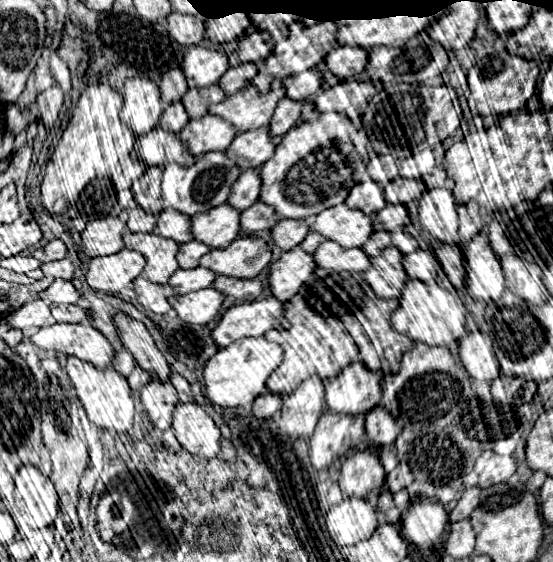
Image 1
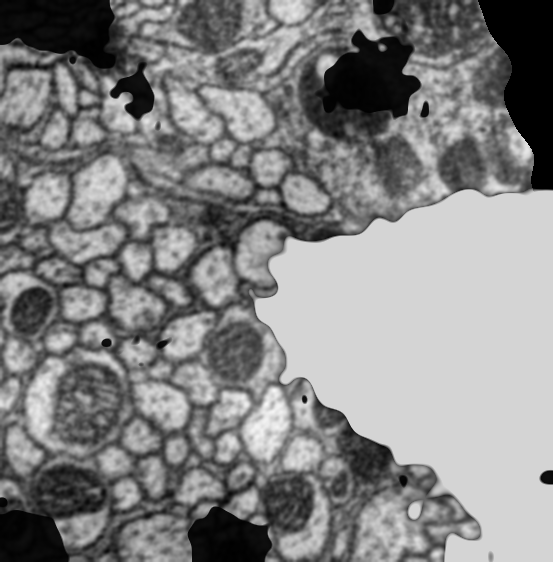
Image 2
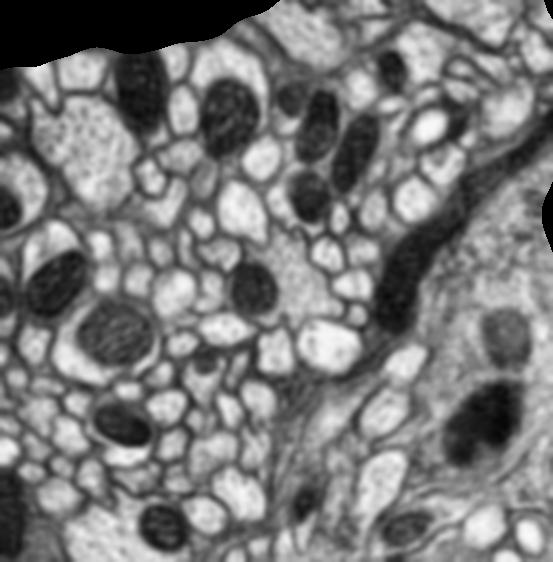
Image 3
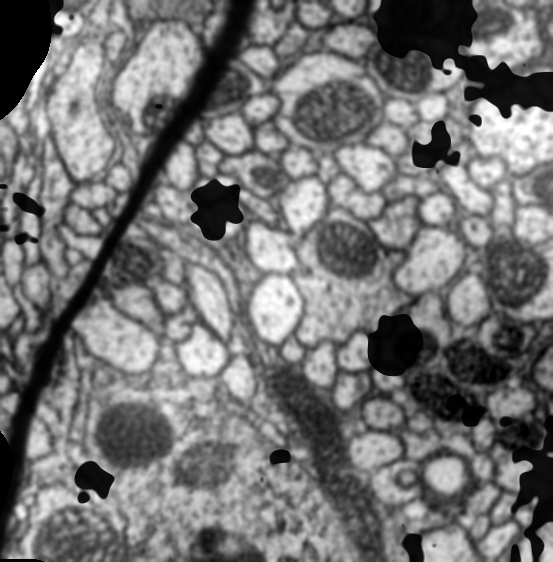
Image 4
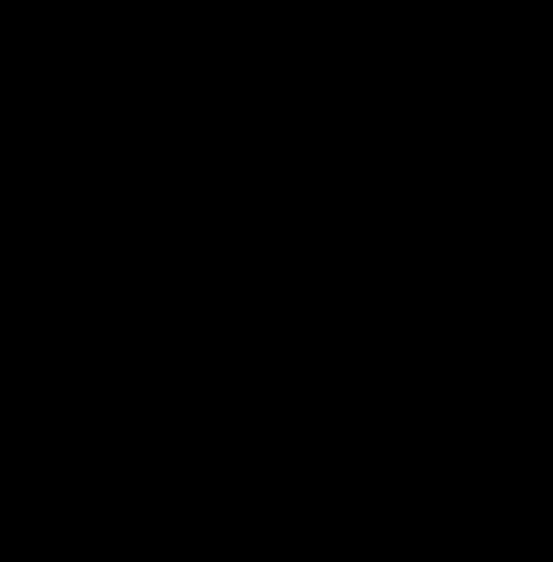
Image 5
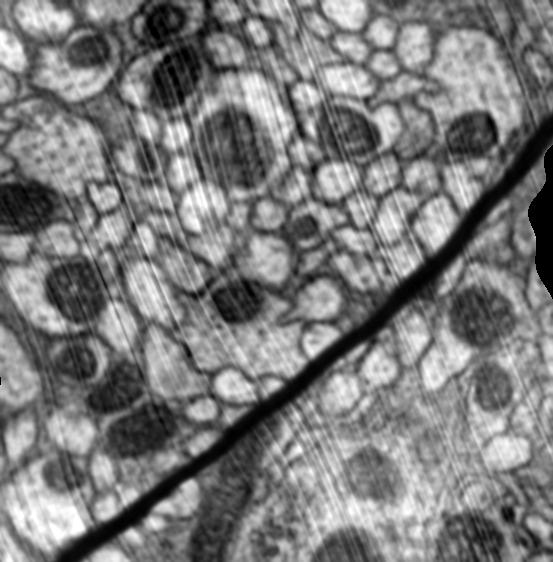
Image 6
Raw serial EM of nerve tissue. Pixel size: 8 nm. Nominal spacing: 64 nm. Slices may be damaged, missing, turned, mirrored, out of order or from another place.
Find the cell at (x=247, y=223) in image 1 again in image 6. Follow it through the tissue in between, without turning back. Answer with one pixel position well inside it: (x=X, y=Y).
(x=293, y=189)

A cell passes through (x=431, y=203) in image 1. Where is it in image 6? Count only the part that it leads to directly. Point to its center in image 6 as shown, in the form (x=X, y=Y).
(x=111, y=231)

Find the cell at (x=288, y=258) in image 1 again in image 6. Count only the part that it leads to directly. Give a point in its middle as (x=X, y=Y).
(x=266, y=260)

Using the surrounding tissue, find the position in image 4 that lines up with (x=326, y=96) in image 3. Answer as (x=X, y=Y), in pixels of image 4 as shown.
(x=504, y=373)

